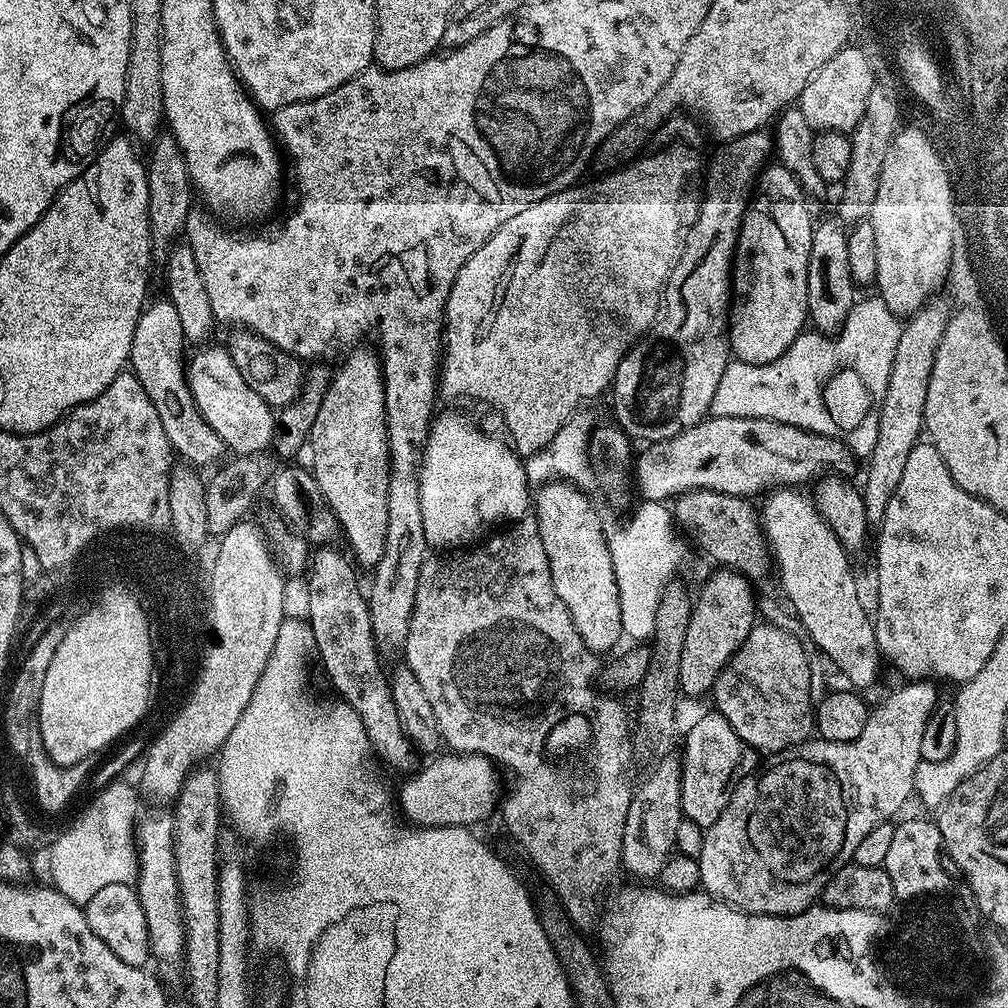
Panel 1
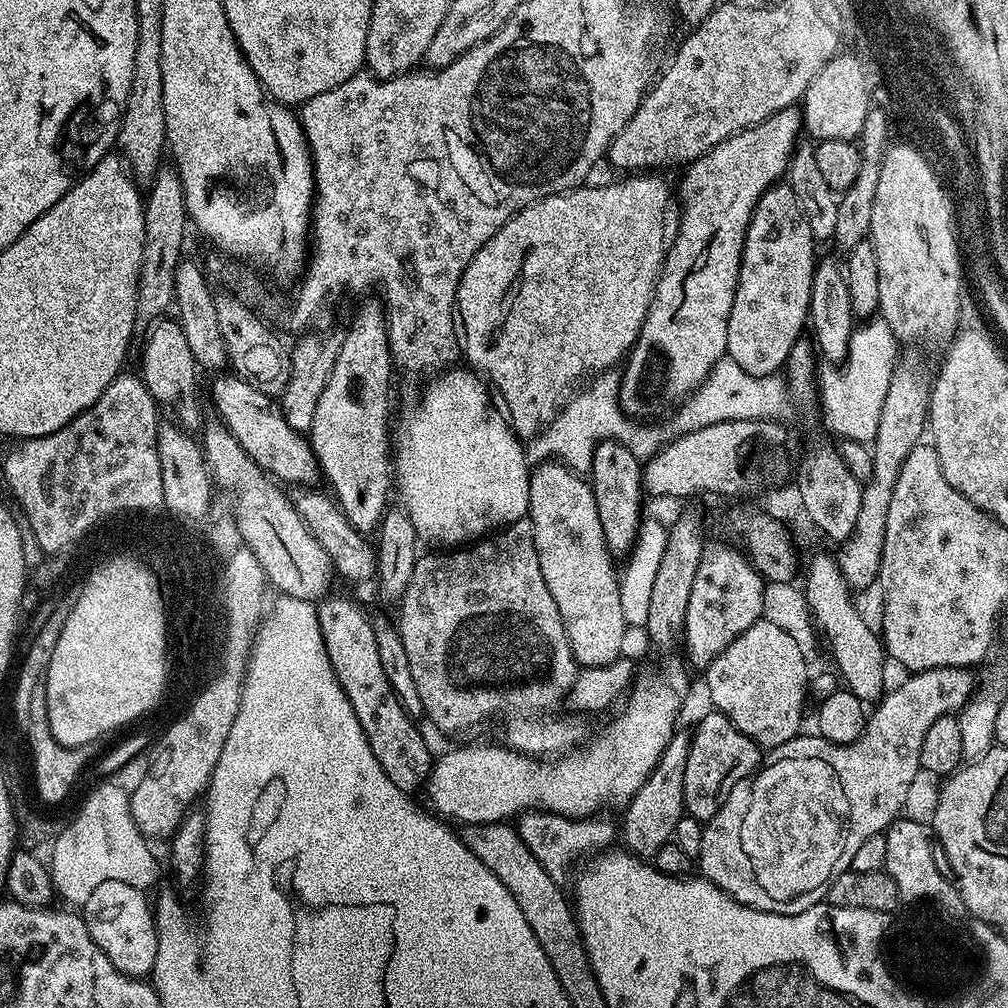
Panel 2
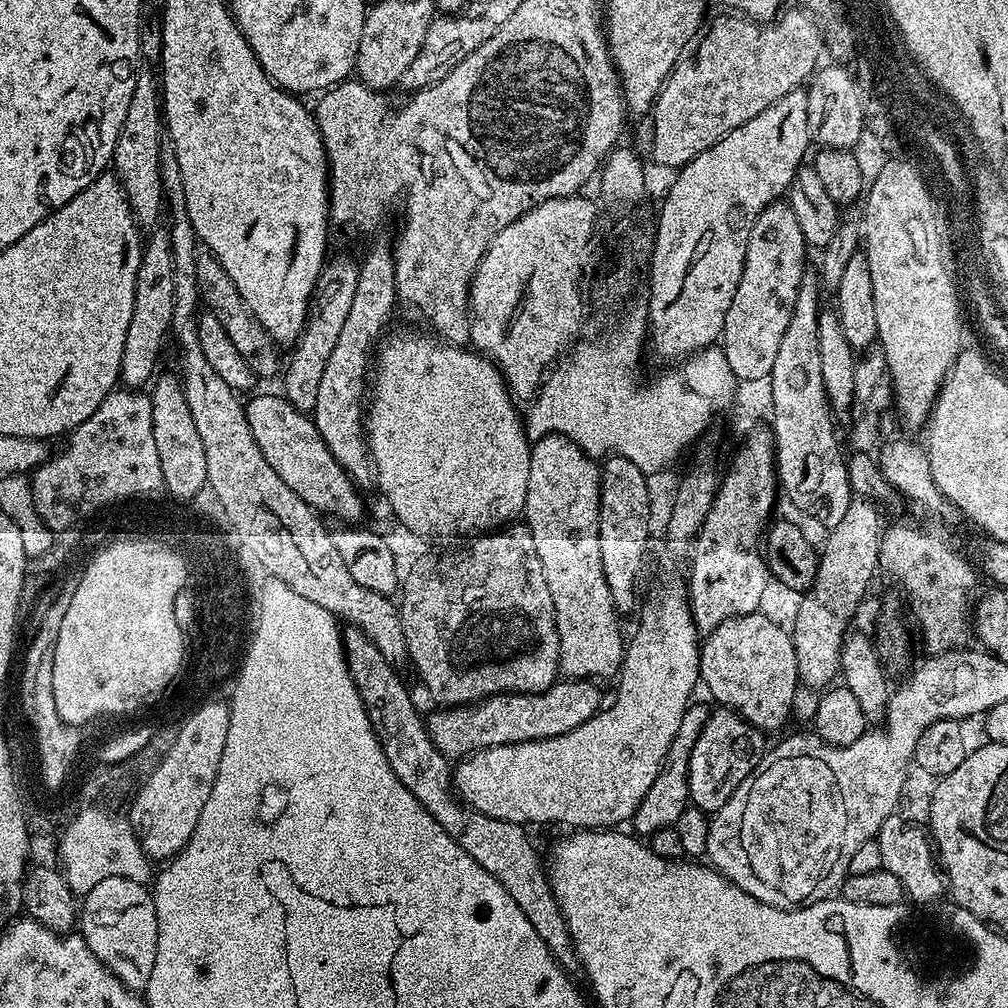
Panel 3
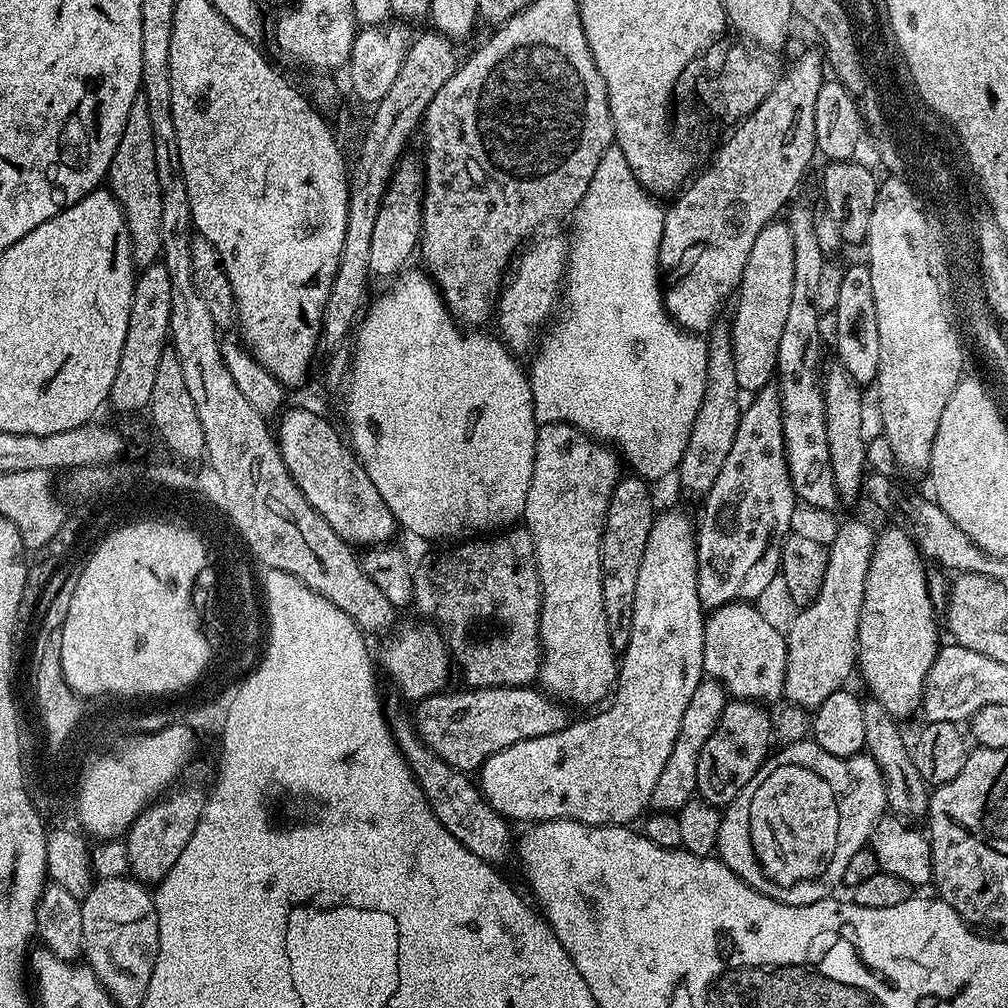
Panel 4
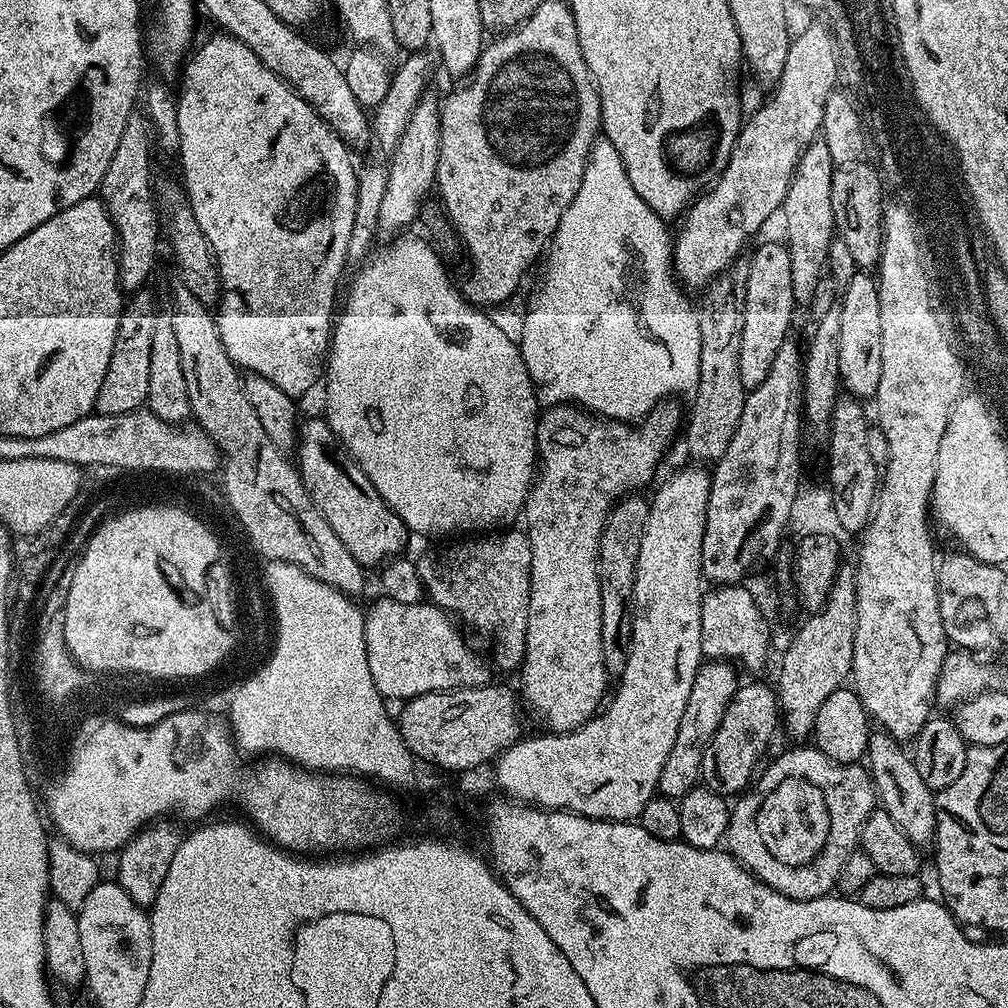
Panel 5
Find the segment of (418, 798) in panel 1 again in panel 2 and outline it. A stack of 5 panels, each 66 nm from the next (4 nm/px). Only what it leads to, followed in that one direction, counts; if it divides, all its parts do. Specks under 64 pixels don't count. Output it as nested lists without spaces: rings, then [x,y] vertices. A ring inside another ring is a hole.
[[[680,660],[666,661],[653,674],[652,680],[637,679],[627,693],[628,705],[624,712],[618,713],[596,737],[593,735],[587,742],[555,758],[525,756],[524,753],[499,743],[472,744],[469,748],[450,749],[441,760],[439,757],[433,763],[432,772],[426,781],[428,796],[432,799],[431,811],[437,817],[447,818],[449,821],[461,820],[461,825],[467,826],[495,824],[505,818],[516,818],[533,810],[553,812],[559,816],[569,816],[571,820],[578,820],[595,817],[599,808],[612,808],[615,804],[627,805],[632,796],[638,794],[646,778],[652,776],[654,766],[658,766],[662,758],[662,750],[666,750],[672,733],[677,731],[676,715],[688,696],[689,669],[685,661]]]

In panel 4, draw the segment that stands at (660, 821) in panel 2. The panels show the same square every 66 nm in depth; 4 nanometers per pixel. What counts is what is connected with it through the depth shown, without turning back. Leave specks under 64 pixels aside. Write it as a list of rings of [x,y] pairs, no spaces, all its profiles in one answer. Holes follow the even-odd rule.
[[[705,678],[700,681],[698,690],[694,690],[690,703],[686,706],[686,714],[682,714],[682,726],[678,726],[678,738],[674,738],[674,750],[670,750],[670,758],[666,758],[666,766],[662,766],[662,775],[654,785],[654,794],[650,801],[653,809],[664,814],[672,814],[697,795],[698,758],[702,754],[702,746],[706,746],[706,738],[714,734],[722,718],[722,710],[727,706],[729,699],[724,687],[716,680]]]

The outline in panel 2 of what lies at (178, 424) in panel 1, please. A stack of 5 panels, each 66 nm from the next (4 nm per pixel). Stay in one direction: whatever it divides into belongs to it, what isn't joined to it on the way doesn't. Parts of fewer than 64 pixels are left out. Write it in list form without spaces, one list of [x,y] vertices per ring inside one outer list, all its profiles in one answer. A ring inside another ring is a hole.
[[[161,319],[147,329],[148,337],[144,340],[144,353],[140,356],[139,375],[144,385],[150,390],[157,405],[172,408],[175,423],[185,430],[201,427],[200,400],[196,397],[196,372],[198,365],[194,354],[190,354],[190,345],[186,343],[186,334],[175,319]]]

